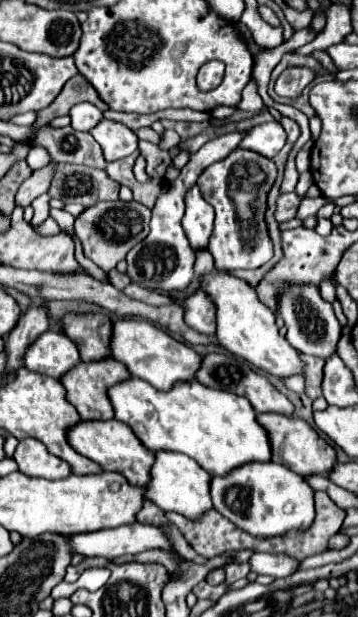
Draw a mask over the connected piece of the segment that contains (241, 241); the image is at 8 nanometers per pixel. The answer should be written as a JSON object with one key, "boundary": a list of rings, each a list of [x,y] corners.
{"boundary":[[[235,149],[227,159],[209,165],[197,179],[203,199],[215,209],[213,233],[207,249],[215,257],[221,271],[257,269],[273,257],[273,243],[265,223],[267,195],[277,179],[277,165],[273,159],[261,157],[249,149]]]}

